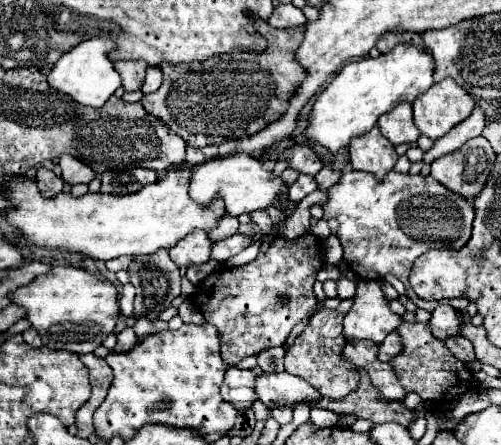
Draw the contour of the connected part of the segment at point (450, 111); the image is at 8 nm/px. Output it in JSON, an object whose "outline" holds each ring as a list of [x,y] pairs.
{"outline":[[[453,79],[433,83],[427,91],[413,101],[415,125],[433,141],[449,133],[457,123],[467,119],[475,101]]]}

